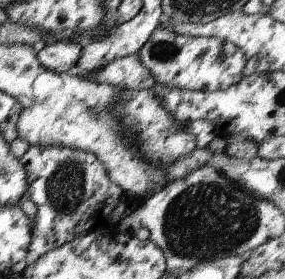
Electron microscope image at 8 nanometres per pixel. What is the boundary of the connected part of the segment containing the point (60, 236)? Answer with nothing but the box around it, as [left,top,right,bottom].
[20,145,124,263]

